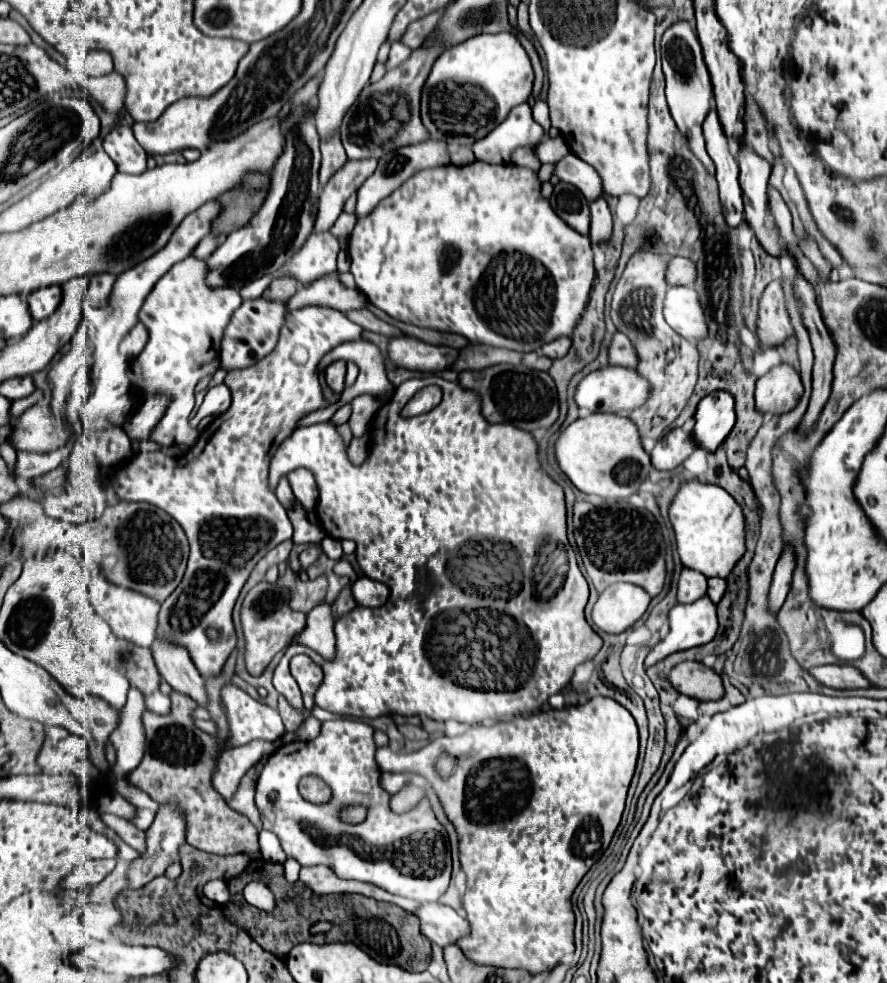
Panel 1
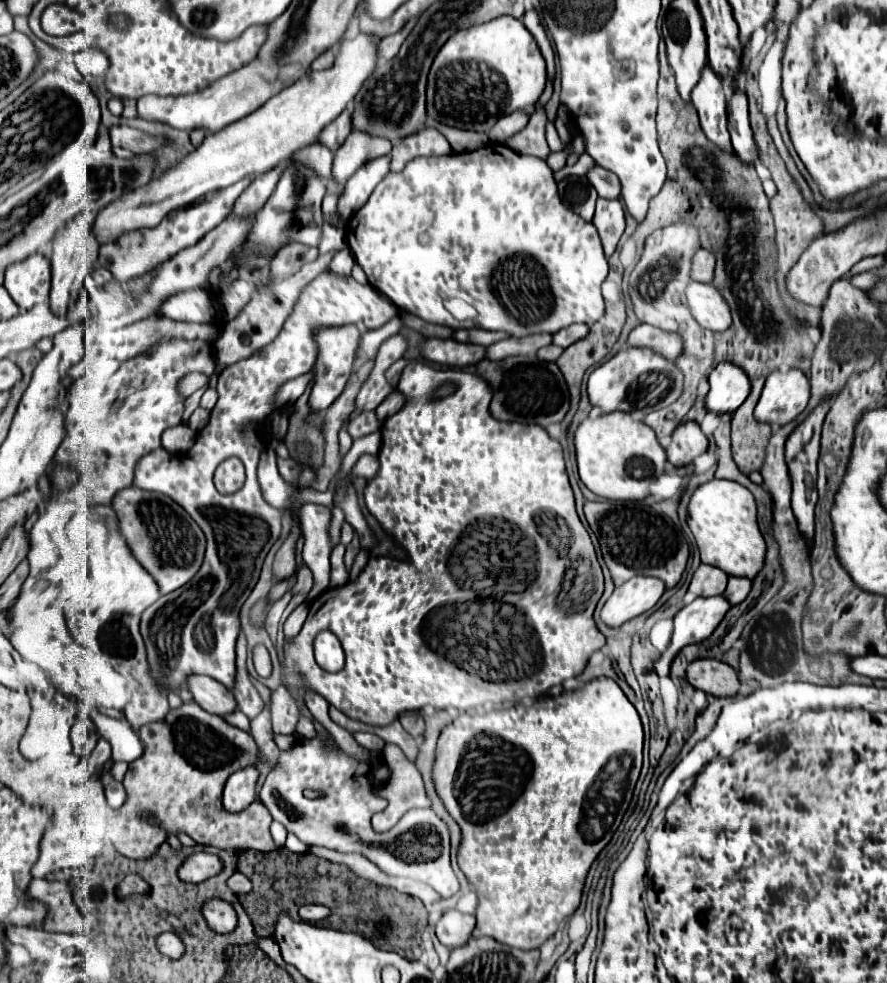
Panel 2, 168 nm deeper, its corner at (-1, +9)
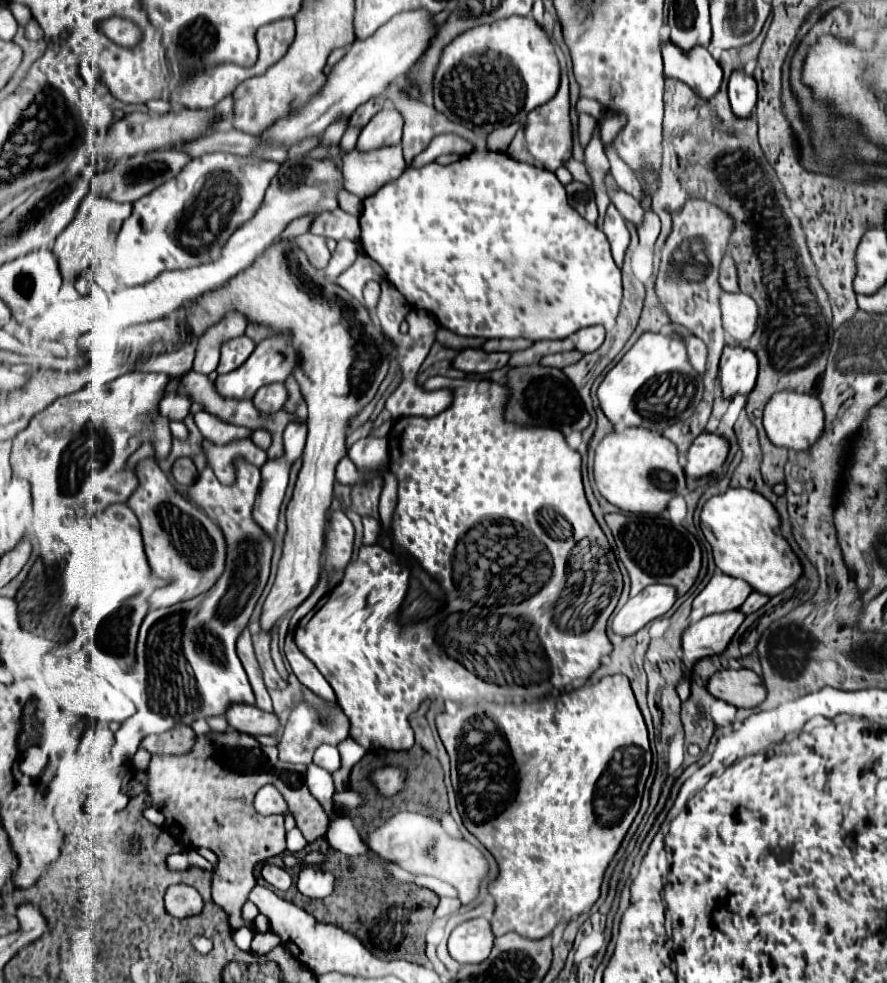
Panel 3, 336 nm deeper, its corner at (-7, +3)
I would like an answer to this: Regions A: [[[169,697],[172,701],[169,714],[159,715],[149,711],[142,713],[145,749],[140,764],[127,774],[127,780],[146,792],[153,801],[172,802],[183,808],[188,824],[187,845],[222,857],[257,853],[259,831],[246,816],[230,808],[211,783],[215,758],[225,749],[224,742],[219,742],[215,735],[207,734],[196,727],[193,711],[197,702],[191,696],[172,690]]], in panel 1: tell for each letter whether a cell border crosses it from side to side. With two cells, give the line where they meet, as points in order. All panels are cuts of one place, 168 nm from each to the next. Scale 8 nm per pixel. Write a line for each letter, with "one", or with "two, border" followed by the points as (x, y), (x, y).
A: one

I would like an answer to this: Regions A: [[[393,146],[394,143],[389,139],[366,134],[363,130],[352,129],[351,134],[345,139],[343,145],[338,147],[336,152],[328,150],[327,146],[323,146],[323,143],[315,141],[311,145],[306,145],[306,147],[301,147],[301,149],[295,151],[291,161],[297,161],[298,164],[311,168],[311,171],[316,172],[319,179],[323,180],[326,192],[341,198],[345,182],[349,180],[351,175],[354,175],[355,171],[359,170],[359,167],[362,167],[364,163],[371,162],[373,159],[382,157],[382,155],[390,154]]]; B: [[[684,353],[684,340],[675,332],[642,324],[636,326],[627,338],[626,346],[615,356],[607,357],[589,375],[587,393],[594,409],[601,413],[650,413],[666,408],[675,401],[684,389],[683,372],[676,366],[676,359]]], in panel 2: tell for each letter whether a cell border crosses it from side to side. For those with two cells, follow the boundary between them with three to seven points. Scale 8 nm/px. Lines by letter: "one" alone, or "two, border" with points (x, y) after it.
A: two, border (334, 152), (331, 164), (331, 177), (337, 184), (343, 186)
B: two, border (626, 346), (651, 347), (664, 358), (668, 358), (673, 362)

